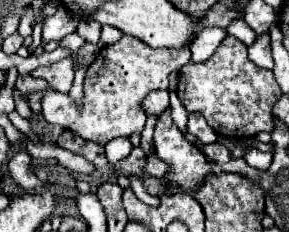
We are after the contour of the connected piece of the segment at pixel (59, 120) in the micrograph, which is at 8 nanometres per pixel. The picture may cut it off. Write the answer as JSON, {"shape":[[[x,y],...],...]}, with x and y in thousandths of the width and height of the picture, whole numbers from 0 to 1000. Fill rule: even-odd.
{"shape":[[[422,155],[401,190],[381,190],[367,207],[353,207],[332,241],[332,259],[311,276],[311,293],[298,302],[298,336],[291,336],[291,457],[284,474],[242,431],[235,405],[201,405],[166,388],[166,362],[152,362],[152,345],[125,345],[111,328],[69,328],[55,345],[55,379],[90,405],[90,397],[125,397],[138,388],[152,405],[145,422],[145,500],[159,526],[173,534],[201,534],[215,552],[249,560],[256,578],[270,578],[291,603],[332,612],[346,629],[367,629],[381,603],[436,586],[450,595],[457,578],[484,578],[498,560],[498,526],[505,526],[505,491],[484,457],[491,422],[526,397],[533,379],[581,379],[581,319],[595,302],[623,302],[644,267],[657,267],[657,207],[630,198],[630,207],[526,207],[512,190],[498,190],[491,172],[464,164],[464,155]]]}

